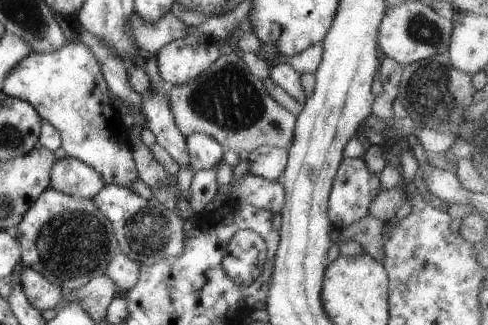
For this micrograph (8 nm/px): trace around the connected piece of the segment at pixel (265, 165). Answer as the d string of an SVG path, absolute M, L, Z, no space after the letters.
M261 145L247 154L247 160L249 174L277 181L285 172L287 152L279 147Z

